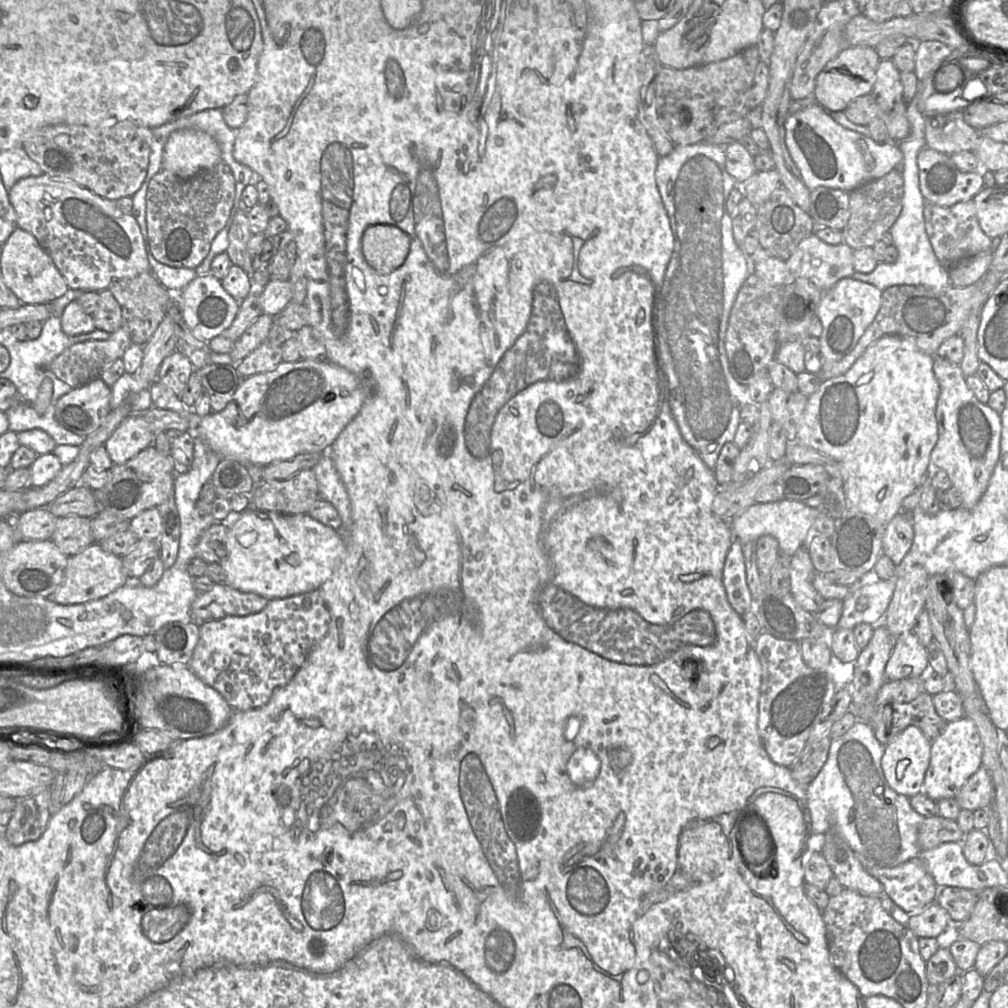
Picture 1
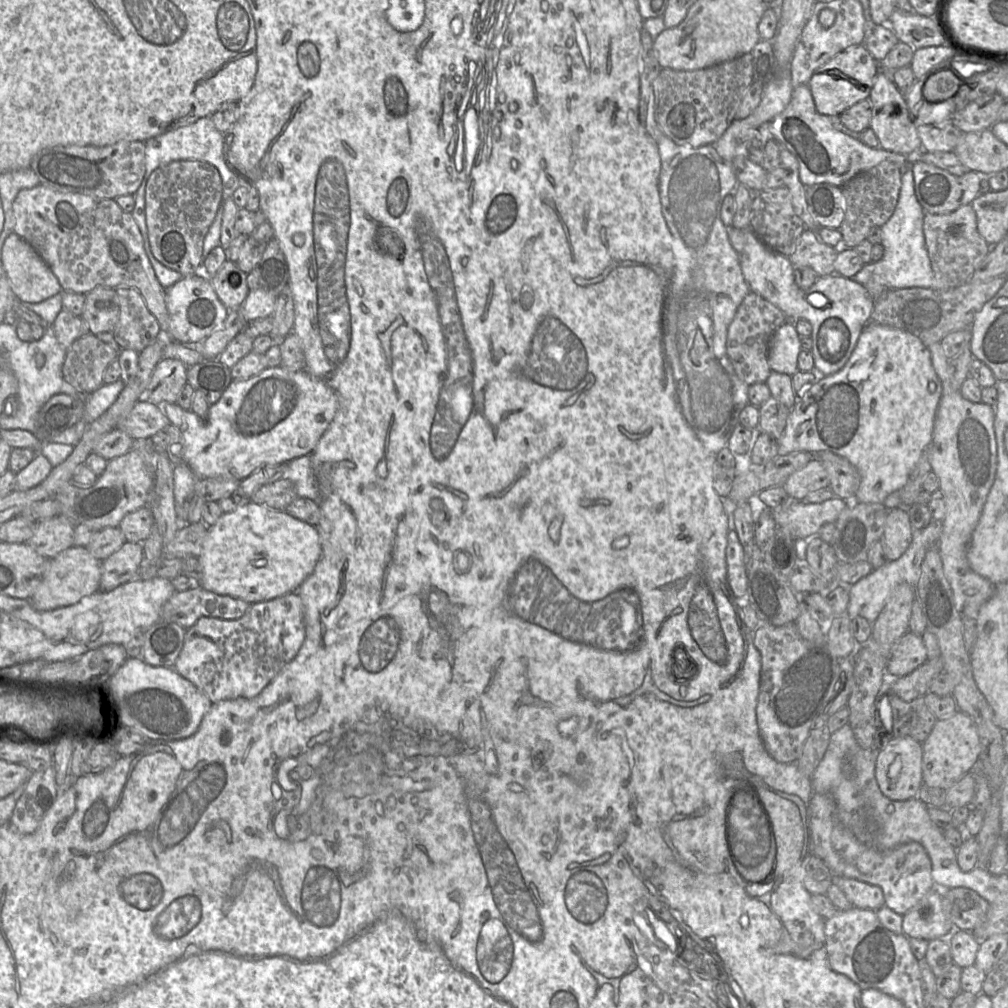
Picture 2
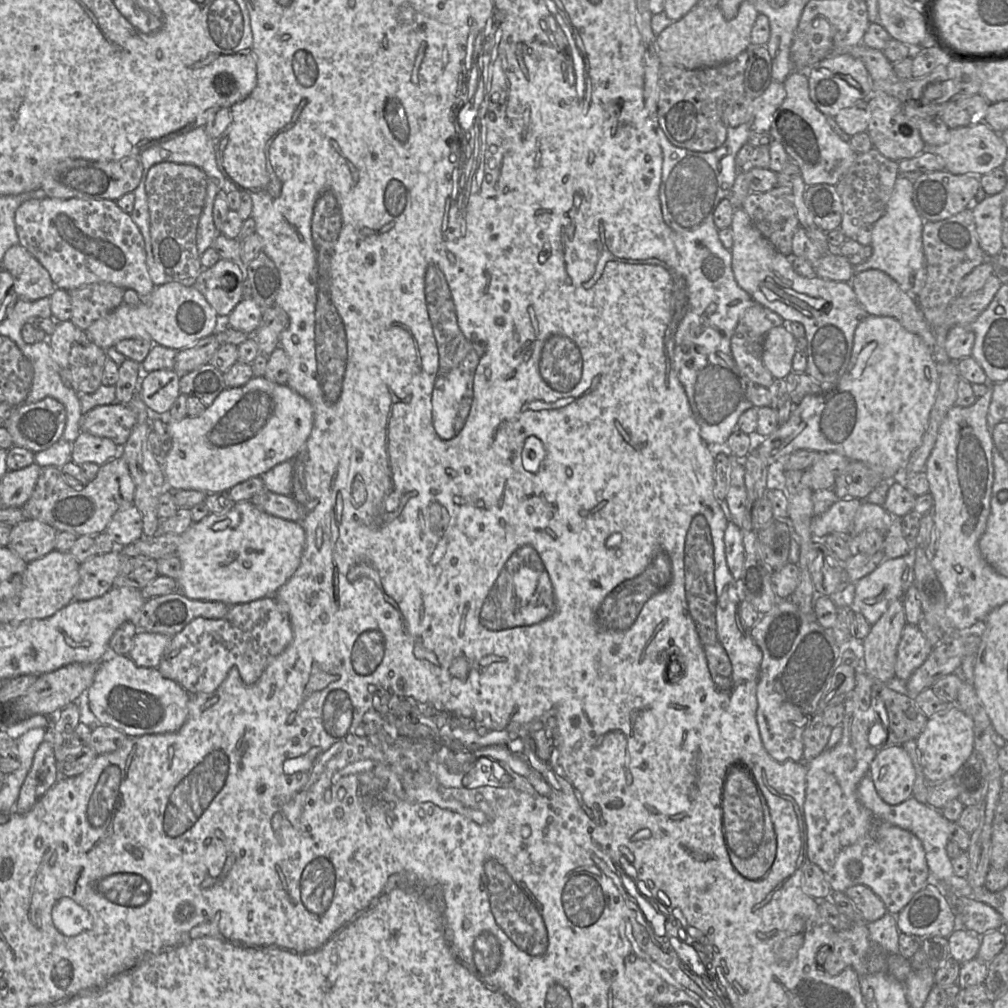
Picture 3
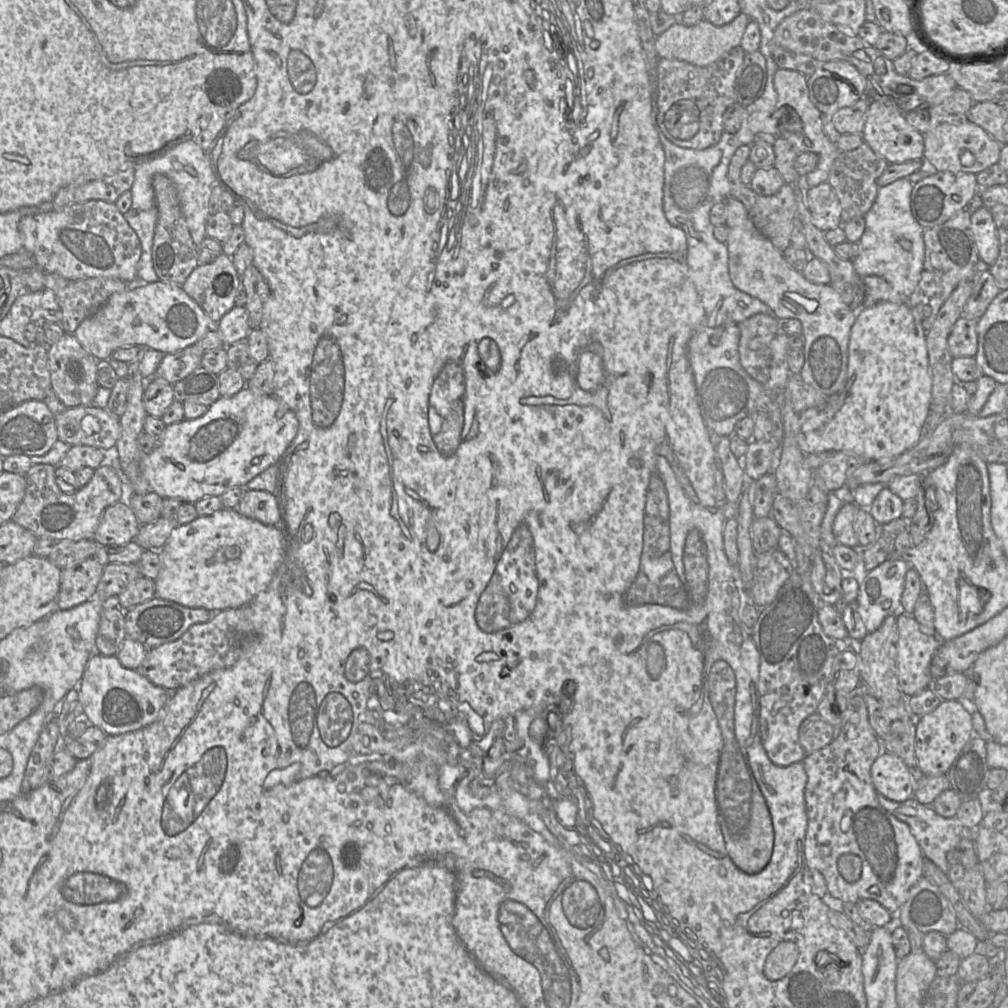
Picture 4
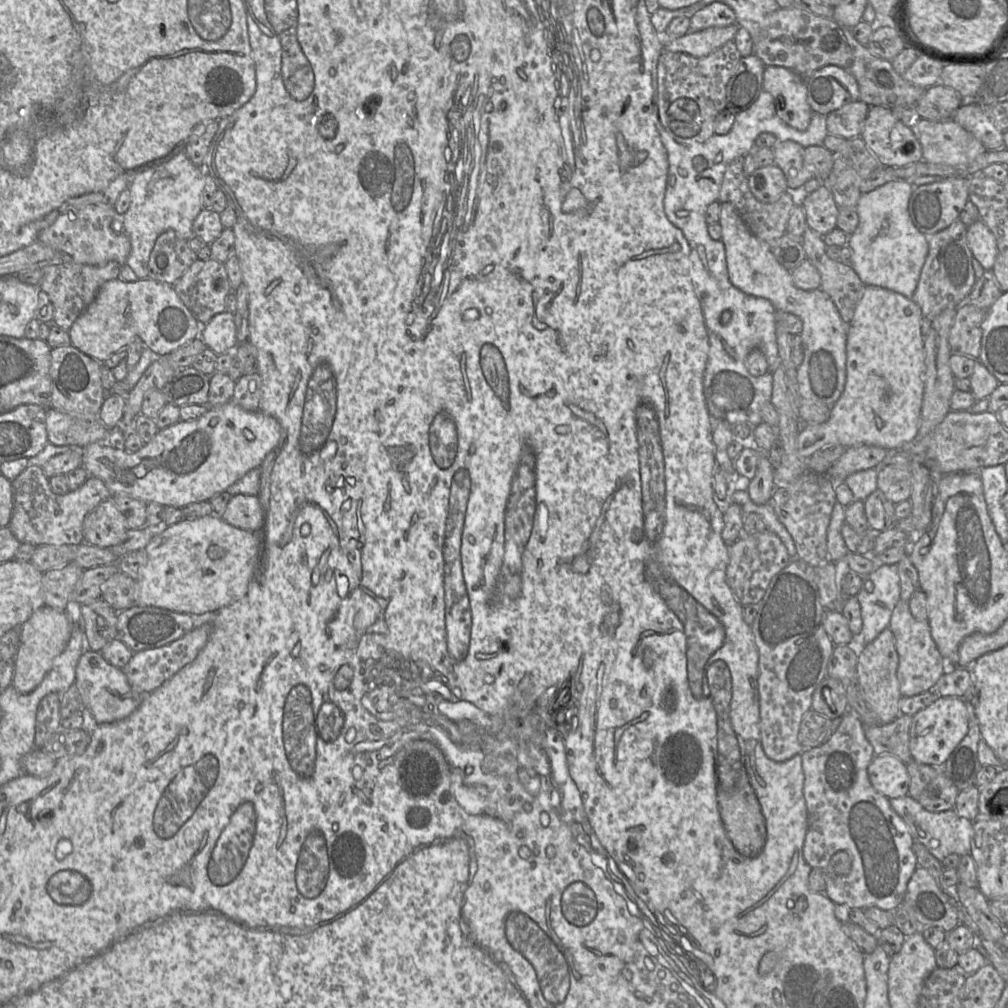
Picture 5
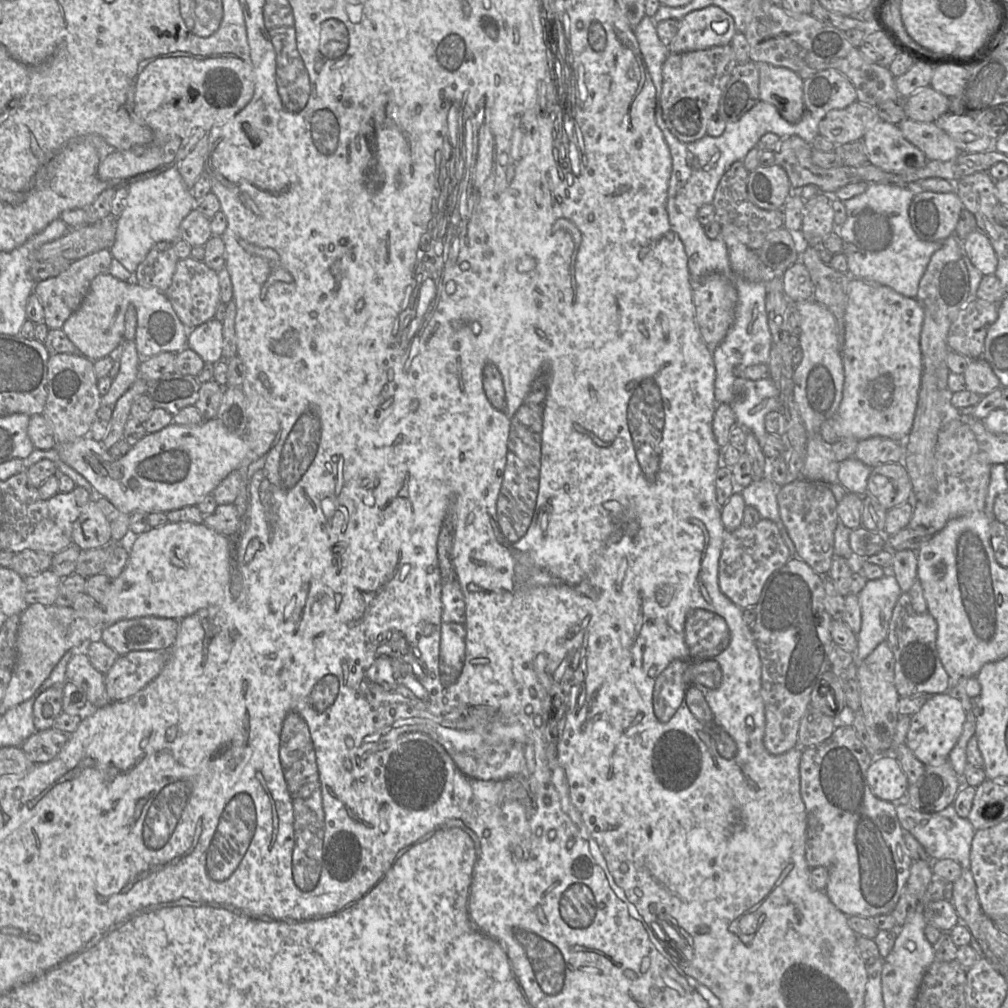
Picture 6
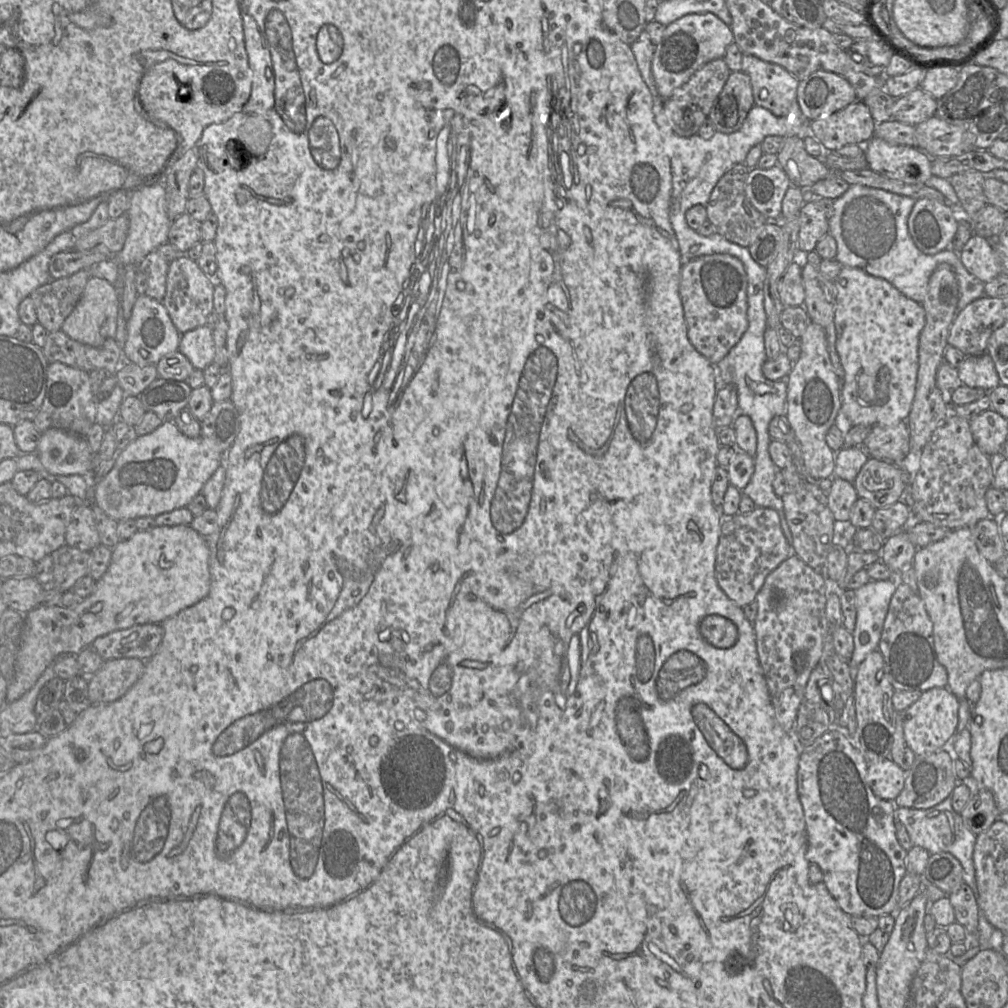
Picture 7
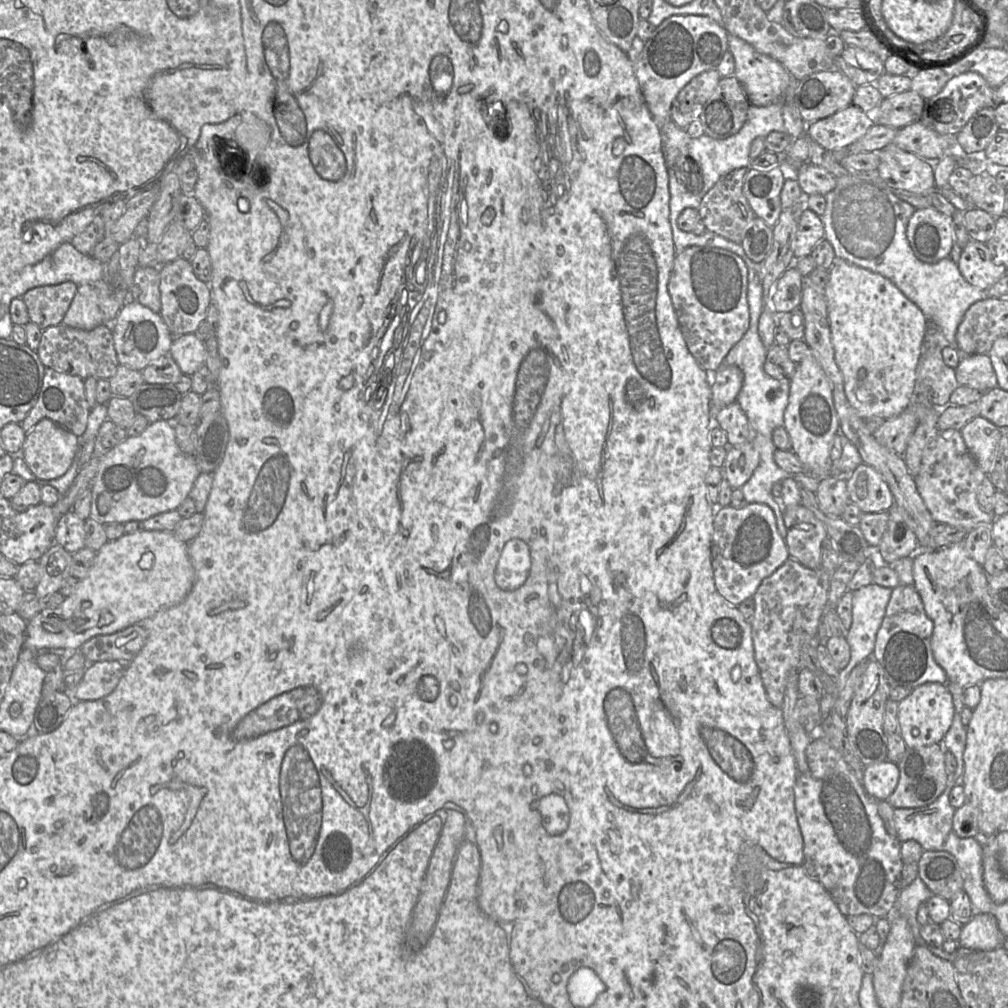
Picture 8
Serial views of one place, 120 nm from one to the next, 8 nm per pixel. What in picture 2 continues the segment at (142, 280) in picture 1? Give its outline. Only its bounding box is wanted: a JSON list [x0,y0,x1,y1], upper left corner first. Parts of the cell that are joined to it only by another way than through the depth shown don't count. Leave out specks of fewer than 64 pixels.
[112,287,162,353]

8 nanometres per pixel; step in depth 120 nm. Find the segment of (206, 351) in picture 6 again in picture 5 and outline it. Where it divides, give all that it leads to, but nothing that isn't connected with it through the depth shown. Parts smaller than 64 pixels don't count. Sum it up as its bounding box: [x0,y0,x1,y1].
[198,311,238,355]

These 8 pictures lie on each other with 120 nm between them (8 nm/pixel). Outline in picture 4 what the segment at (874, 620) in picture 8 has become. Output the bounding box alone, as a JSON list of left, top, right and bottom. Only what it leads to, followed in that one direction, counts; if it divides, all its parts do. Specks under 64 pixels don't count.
[855,559,910,632]

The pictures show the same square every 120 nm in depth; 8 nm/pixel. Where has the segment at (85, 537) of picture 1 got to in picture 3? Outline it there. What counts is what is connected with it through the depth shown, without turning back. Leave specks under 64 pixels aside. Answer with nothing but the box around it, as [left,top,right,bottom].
[8,519,57,563]

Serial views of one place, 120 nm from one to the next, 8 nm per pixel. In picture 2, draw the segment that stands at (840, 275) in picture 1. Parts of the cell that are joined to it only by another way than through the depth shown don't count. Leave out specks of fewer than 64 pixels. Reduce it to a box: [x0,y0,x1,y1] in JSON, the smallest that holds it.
[789,229,839,276]

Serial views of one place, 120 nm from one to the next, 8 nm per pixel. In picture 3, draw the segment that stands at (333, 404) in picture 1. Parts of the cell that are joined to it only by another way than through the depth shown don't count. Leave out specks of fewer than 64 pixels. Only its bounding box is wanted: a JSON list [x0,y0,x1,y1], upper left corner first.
[159,376,314,494]

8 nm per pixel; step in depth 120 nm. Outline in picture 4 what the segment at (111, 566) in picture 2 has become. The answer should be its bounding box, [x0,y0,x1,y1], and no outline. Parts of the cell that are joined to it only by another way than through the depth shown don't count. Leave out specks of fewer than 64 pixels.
[58,558,104,610]

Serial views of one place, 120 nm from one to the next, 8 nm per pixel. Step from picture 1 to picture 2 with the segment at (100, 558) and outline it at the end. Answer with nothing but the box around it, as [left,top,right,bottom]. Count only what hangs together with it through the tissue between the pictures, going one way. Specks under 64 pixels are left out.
[29,546,102,611]

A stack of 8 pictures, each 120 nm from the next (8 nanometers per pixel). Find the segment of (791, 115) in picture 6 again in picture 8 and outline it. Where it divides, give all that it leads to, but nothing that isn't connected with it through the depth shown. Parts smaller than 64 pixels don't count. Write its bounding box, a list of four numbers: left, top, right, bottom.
[728,34,793,106]

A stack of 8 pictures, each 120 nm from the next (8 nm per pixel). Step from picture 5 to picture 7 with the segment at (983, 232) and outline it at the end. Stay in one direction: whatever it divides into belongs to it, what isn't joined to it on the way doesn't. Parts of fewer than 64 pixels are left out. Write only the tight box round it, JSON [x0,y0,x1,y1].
[959,234,1000,283]

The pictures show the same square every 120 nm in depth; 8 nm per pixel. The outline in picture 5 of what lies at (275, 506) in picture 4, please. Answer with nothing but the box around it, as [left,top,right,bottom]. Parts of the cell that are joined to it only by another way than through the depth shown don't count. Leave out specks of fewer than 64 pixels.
[220,495,265,533]

